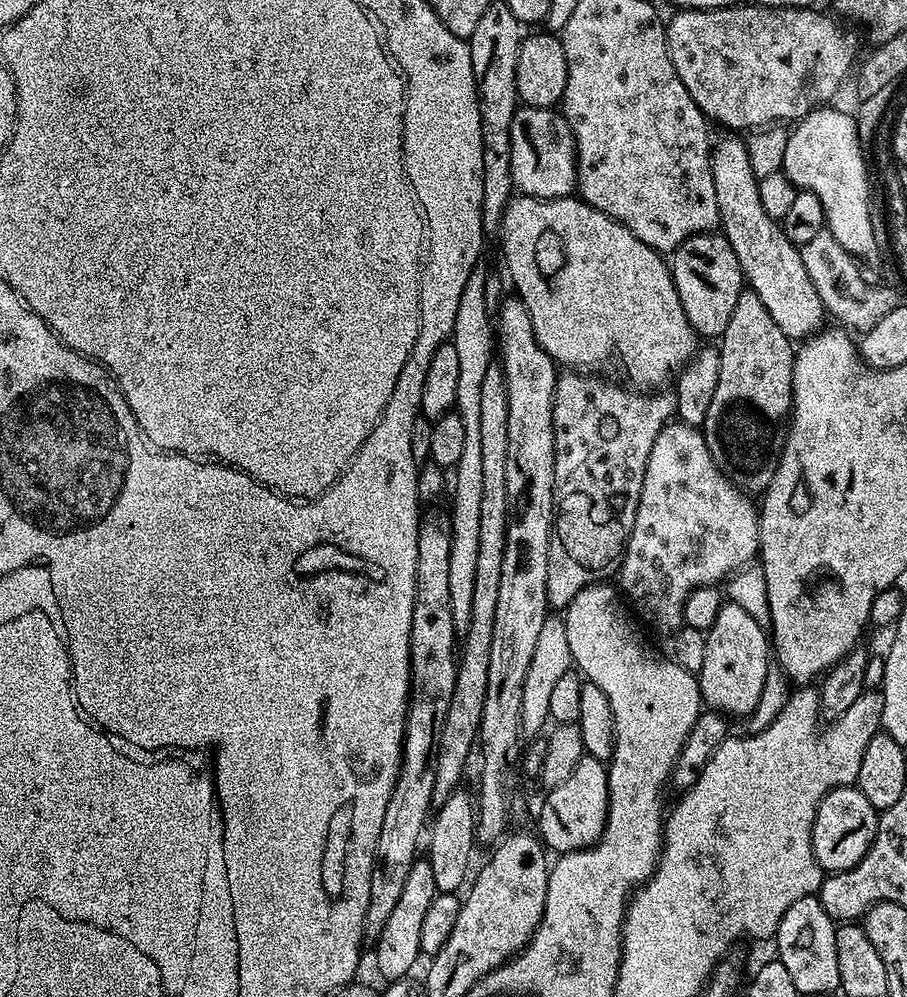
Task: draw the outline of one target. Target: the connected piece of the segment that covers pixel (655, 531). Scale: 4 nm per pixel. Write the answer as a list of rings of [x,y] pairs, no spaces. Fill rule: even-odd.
[[[665,424],[658,438],[654,438],[654,450],[650,450],[650,462],[646,462],[634,526],[618,564],[618,588],[622,596],[632,603],[631,611],[636,611],[656,632],[675,634],[685,627],[686,598],[690,598],[694,590],[711,588],[727,581],[759,557],[760,514],[757,501],[752,500],[755,499],[749,493],[737,488],[720,471],[706,446],[703,431],[697,425]]]

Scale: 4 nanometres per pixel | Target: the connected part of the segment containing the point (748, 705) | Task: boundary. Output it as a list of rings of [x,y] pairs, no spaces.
[[[725,602],[718,610],[718,618],[714,618],[706,633],[706,659],[702,661],[702,670],[698,674],[701,701],[711,711],[723,712],[729,718],[747,718],[753,715],[764,693],[766,678],[770,675],[768,660],[770,664],[770,636],[765,625],[750,618],[750,614],[742,610],[742,606]]]

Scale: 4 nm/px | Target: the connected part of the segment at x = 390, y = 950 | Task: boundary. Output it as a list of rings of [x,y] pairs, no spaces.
[[[418,858],[414,866],[410,866],[410,874],[406,877],[406,886],[394,911],[390,914],[389,921],[382,928],[380,939],[375,941],[376,968],[385,976],[385,981],[403,980],[416,964],[416,959],[421,959],[422,953],[422,921],[426,918],[426,910],[430,910],[430,902],[437,896],[434,886],[434,870],[430,870],[427,858]]]

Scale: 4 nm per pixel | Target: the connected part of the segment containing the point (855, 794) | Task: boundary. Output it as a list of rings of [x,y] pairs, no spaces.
[[[848,785],[830,790],[818,806],[812,831],[812,853],[825,873],[850,870],[870,850],[876,833],[878,810],[866,802],[866,794]]]

